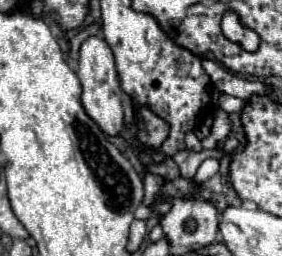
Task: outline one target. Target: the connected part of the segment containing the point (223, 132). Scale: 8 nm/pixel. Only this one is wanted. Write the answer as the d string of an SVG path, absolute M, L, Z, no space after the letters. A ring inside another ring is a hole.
M217 111L215 113L215 123L213 123L213 129L211 129L211 135L207 139L203 139L203 149L211 149L211 147L217 147L217 141L227 137L231 129L231 123L229 123L229 117L225 111Z

